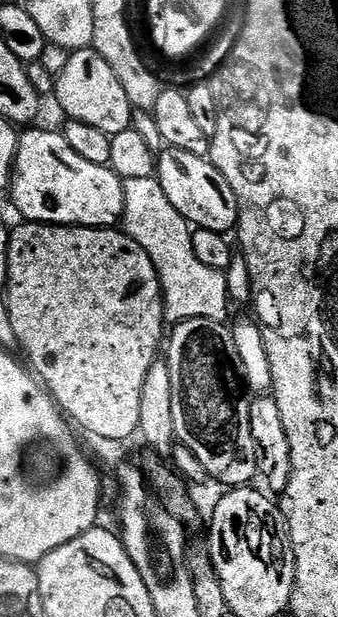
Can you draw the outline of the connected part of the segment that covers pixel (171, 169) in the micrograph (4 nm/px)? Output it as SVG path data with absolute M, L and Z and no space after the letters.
M162 148L156 154L157 171L155 178L162 185L163 192L193 227L228 234L237 228L237 200L231 183L213 166L208 157L190 155L188 151Z

